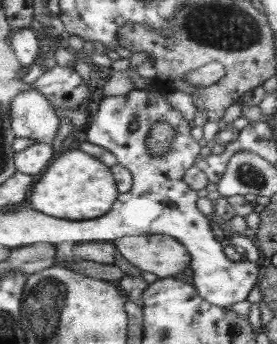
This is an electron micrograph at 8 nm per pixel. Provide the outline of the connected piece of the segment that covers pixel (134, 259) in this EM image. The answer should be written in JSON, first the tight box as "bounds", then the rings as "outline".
{"bounds":[116,235,190,278],"outline":[[[168,235],[129,236],[116,245],[135,267],[159,278],[176,276],[190,265],[190,253],[177,238]]]}

